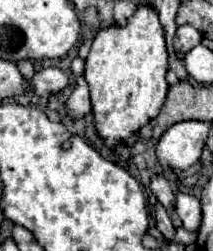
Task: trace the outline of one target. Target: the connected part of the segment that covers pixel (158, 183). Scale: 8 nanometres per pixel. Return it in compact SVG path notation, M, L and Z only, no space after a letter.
M153 176L153 180L151 180L151 192L153 192L153 194L159 198L159 202L165 206L169 218L173 220L173 226L175 226L175 228L181 228L181 218L179 218L177 212L175 212L175 194L173 194L169 182L167 182L163 176Z

